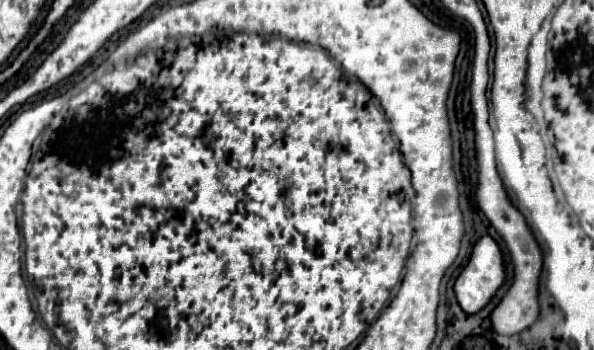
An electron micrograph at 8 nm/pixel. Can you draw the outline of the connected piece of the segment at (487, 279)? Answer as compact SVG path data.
M485 235L475 243L469 263L455 281L455 295L461 309L469 315L481 311L503 285L503 279L505 269L501 249Z

